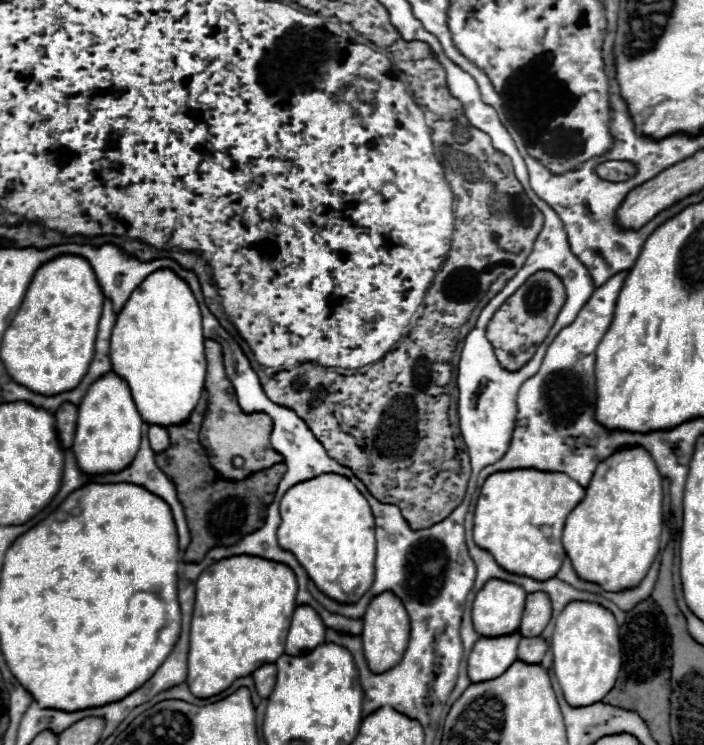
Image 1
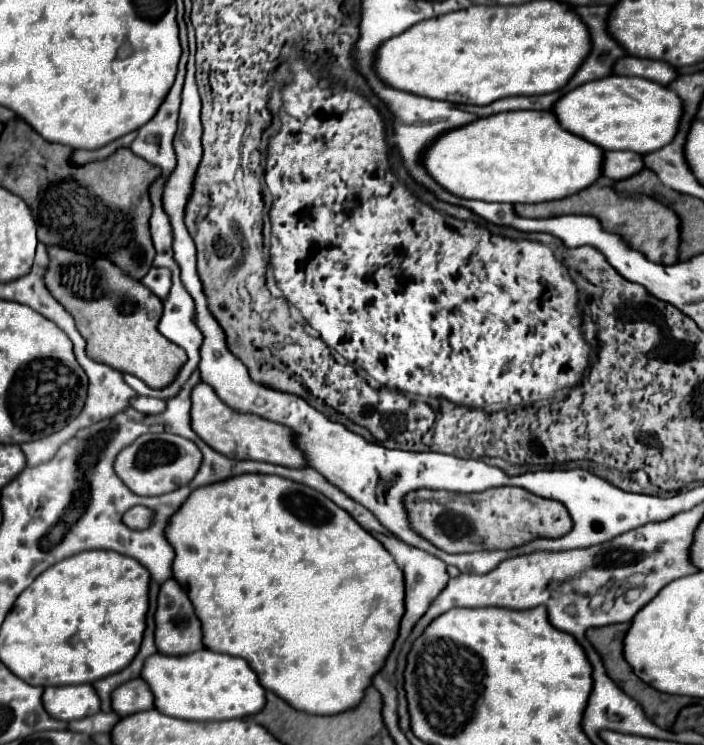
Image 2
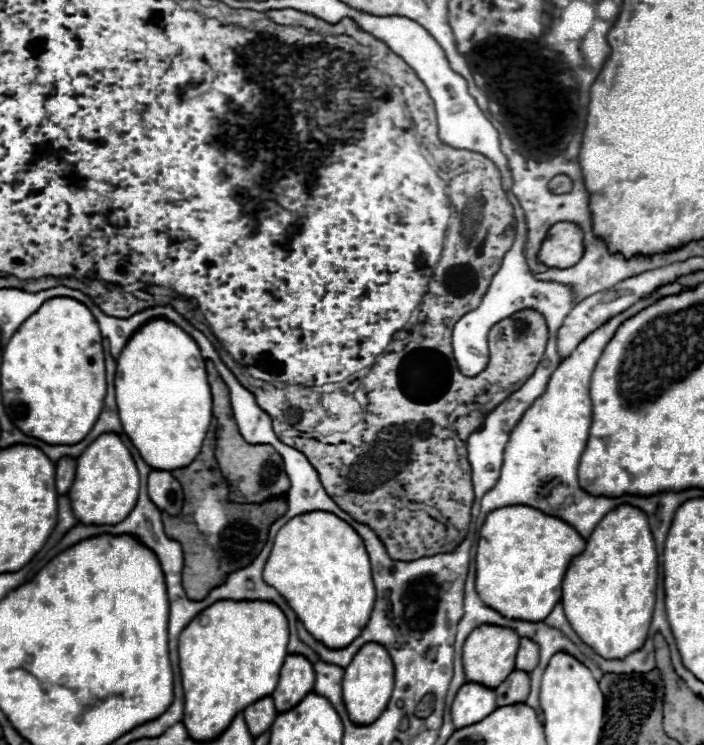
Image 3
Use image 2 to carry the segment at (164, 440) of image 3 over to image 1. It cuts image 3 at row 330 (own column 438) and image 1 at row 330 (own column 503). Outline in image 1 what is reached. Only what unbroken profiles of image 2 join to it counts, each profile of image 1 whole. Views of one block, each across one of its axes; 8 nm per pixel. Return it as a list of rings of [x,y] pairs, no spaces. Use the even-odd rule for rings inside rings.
[[[172,270],[152,272],[128,298],[112,330],[112,370],[128,382],[146,424],[174,426],[190,418],[206,382],[202,314],[190,286]]]

